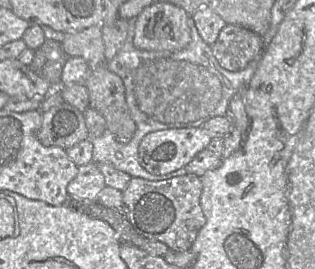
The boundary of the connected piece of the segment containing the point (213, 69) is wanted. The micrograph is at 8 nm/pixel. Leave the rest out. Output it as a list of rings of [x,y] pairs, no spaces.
[[[191,16],[188,17],[190,42],[185,48],[179,51],[147,51],[136,48],[133,44],[135,19],[126,20],[129,21],[127,36],[118,53],[111,60],[107,61],[105,66],[118,75],[124,83],[125,98],[130,116],[136,124],[136,131],[128,143],[117,141],[107,129],[101,136],[92,138],[92,162],[108,163],[115,169],[129,174],[131,177],[140,177],[150,181],[166,180],[172,177],[185,175],[187,173],[184,168],[161,175],[153,175],[147,172],[138,161],[138,148],[141,140],[148,133],[159,130],[202,127],[202,125],[210,119],[228,114],[231,98],[237,90],[247,87],[258,68],[263,53],[257,55],[245,69],[238,72],[230,72],[219,65],[211,46],[201,38]]]

